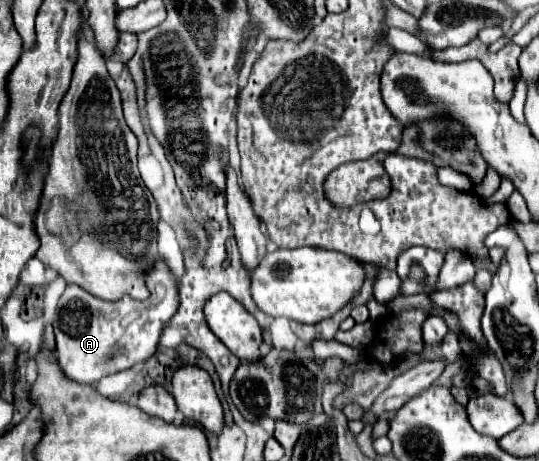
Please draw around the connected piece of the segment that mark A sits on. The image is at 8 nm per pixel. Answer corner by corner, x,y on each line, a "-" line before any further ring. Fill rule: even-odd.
160,259
156,261
152,273
146,275
148,279
148,291
150,297
146,301
132,301
130,297
124,297
116,303
108,303
108,301
98,301
94,299
90,293
84,293
84,289
80,289
78,285
68,285
64,295
58,301
56,307
56,319
54,319
54,335
56,335
56,353
58,353
58,365
62,369
62,373
76,381
76,383
98,383
102,377
110,375
110,373
118,373
124,371
128,367
132,367
134,363
140,363
144,359
148,359
158,345
160,339
160,329
164,327
164,323
168,323
174,313
176,313
176,281
168,271
168,265
-
106,313
114,313
114,319
108,321
104,315

